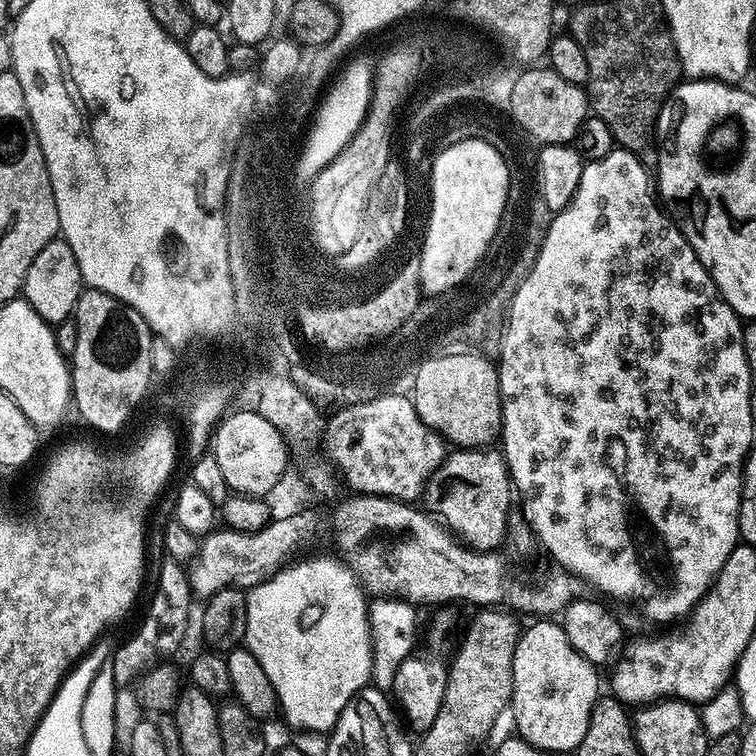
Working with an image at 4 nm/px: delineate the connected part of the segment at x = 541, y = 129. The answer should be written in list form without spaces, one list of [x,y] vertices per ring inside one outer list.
[[[528,66],[518,78],[519,87],[513,96],[512,108],[521,124],[531,129],[546,144],[572,144],[582,122],[590,115],[587,91],[573,82],[566,82],[553,68]]]

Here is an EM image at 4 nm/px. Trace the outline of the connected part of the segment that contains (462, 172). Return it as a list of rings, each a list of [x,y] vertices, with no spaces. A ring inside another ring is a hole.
[[[466,142],[463,146],[451,149],[451,151],[445,152],[443,157],[437,163],[436,171],[436,197],[434,201],[436,202],[436,216],[430,218],[430,228],[426,231],[426,239],[428,240],[428,253],[421,254],[419,256],[421,260],[421,289],[429,297],[435,298],[438,296],[443,296],[445,292],[450,292],[459,289],[460,286],[465,283],[473,275],[475,267],[477,265],[477,255],[478,250],[483,250],[484,243],[486,242],[486,234],[490,234],[491,227],[493,226],[494,215],[498,214],[501,208],[502,196],[508,191],[508,168],[506,162],[503,160],[502,154],[495,149],[494,145],[486,143],[474,143]]]

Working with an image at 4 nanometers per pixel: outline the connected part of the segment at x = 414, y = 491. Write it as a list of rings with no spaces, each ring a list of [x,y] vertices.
[[[383,394],[375,400],[362,402],[340,408],[335,418],[326,421],[327,436],[336,436],[340,444],[336,448],[348,448],[344,452],[344,460],[348,460],[348,468],[356,464],[356,480],[347,484],[356,484],[352,490],[357,495],[365,496],[390,496],[393,500],[403,500],[412,502],[421,495],[428,477],[437,468],[446,455],[446,441],[443,436],[439,436],[433,428],[428,428],[418,418],[416,408],[407,395],[389,396]]]

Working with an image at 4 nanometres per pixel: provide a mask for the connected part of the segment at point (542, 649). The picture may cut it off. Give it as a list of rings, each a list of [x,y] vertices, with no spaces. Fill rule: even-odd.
[[[540,618],[520,633],[512,663],[510,716],[516,719],[519,739],[530,746],[556,752],[575,753],[586,738],[590,714],[602,695],[597,665],[592,664],[566,638],[563,627],[548,618]]]

